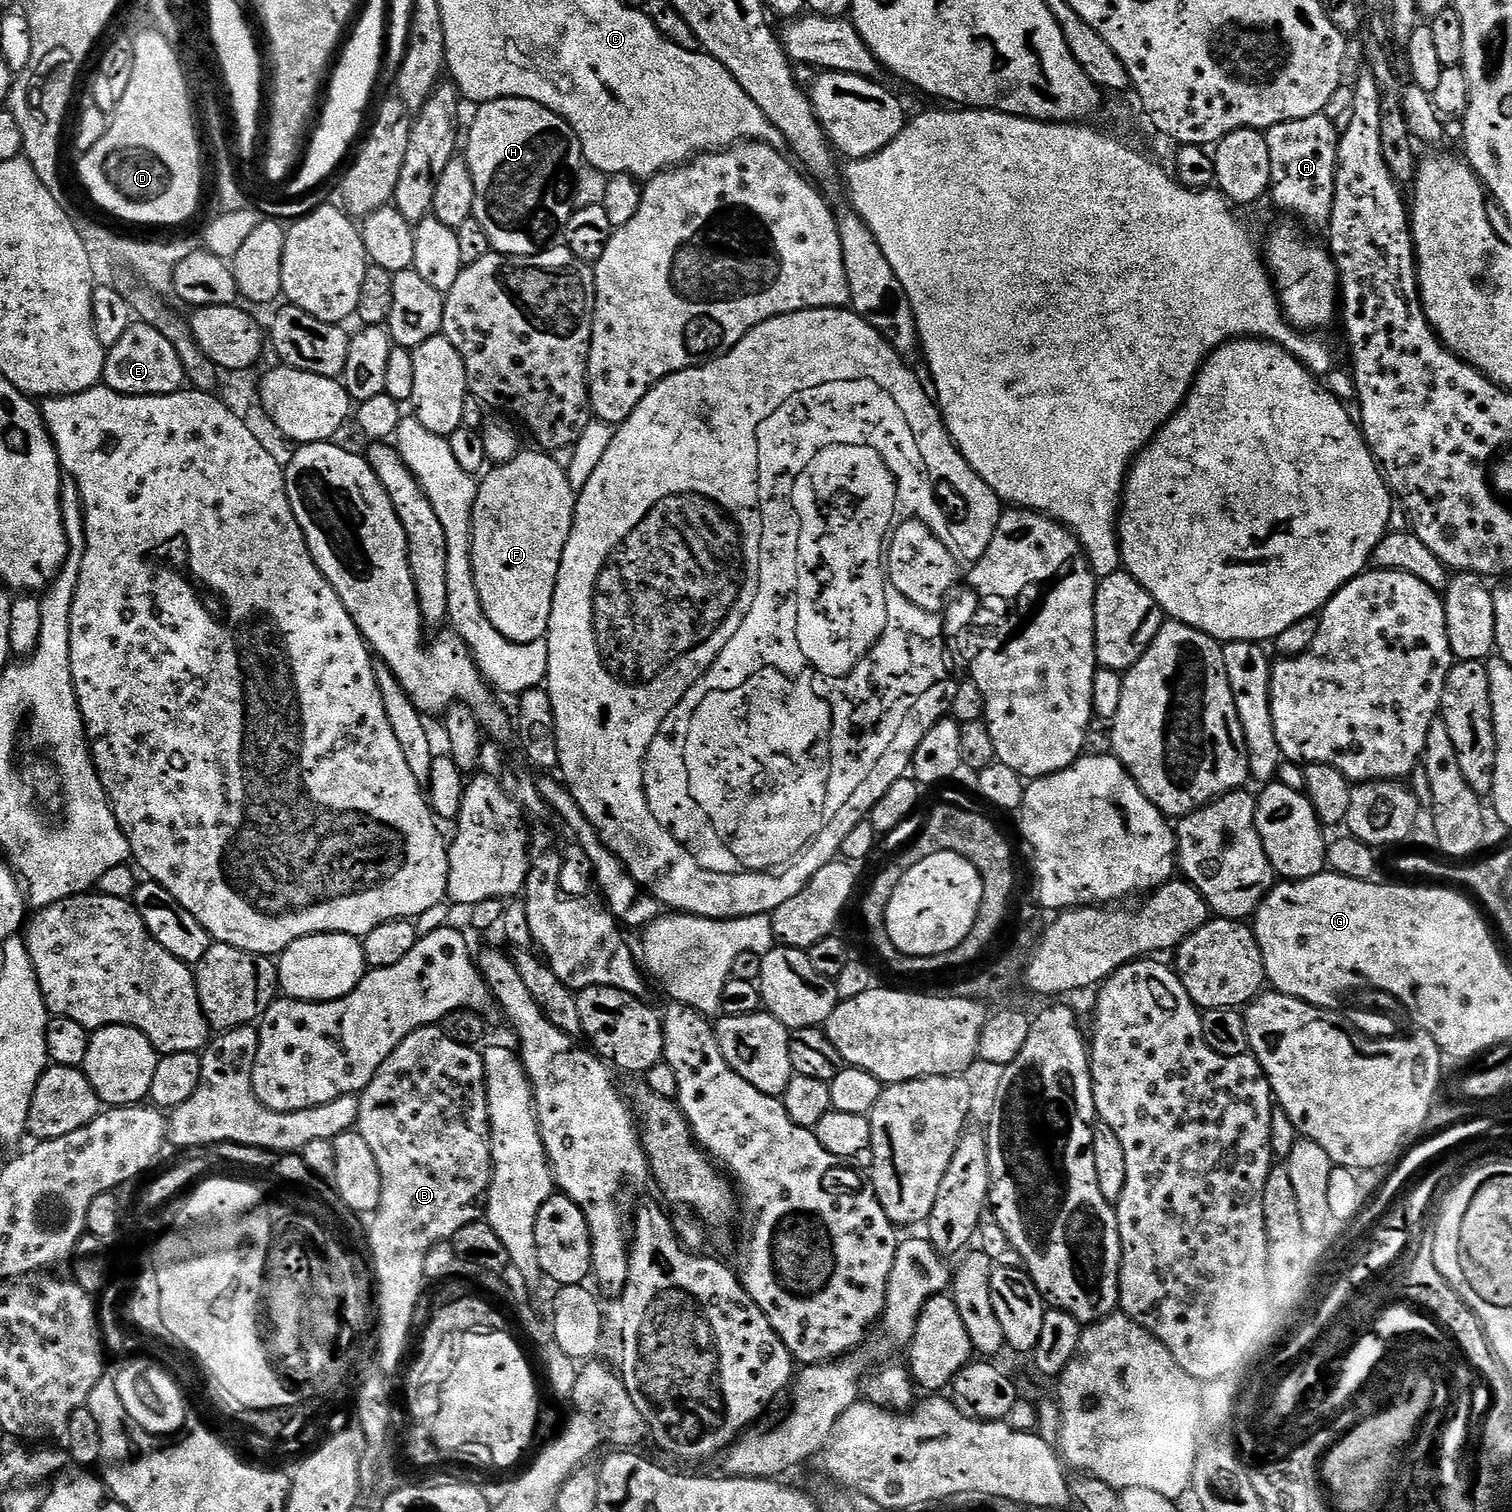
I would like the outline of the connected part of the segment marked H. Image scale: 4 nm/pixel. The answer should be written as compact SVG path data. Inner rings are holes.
M502 98L501 100L491 100L489 104L479 105L474 124L468 130L466 159L470 166L470 174L474 178L474 186L470 189L474 194L474 210L472 215L478 218L478 222L482 222L482 226L486 230L486 238L490 238L495 251L502 253L504 256L534 255L535 252L541 251L549 242L555 241L552 240L555 236L557 239L558 233L573 214L572 183L576 181L578 170L585 163L584 151L580 145L578 134L574 134L572 127L561 116L554 114L554 110L546 110L546 106L526 98Z

